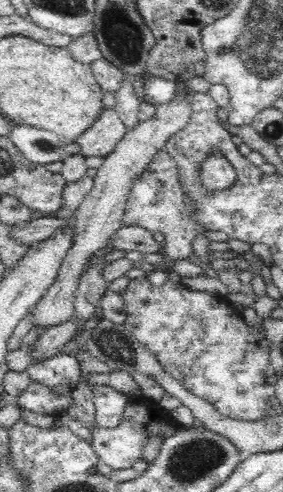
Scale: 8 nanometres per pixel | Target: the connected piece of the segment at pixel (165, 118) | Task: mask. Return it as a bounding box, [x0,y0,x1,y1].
[30,97,190,330]

